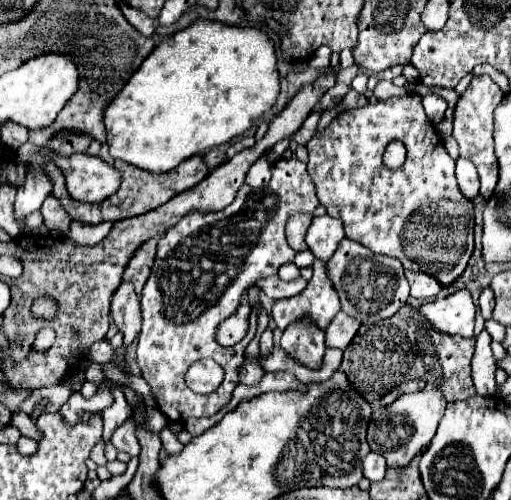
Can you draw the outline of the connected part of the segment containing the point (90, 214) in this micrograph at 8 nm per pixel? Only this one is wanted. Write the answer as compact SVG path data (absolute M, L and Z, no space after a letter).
M197 154L189 160L185 160L183 164L179 164L175 170L167 172L167 174L149 174L149 172L143 172L139 168L133 168L129 164L123 164L123 162L115 162L113 166L117 170L121 170L121 186L119 190L103 200L103 204L81 204L81 202L75 202L67 196L67 190L65 190L65 184L63 184L63 176L57 168L55 162L49 161L45 166L45 170L49 174L51 181L57 181L57 200L61 202L61 206L65 208L65 212L69 214L71 220L79 220L83 224L99 224L99 222L117 222L117 220L123 220L123 218L133 218L133 216L141 216L145 212L151 212L153 208L159 208L161 204L169 202L173 196L197 186L207 174L209 174L209 168L203 160L205 156L203 154Z

